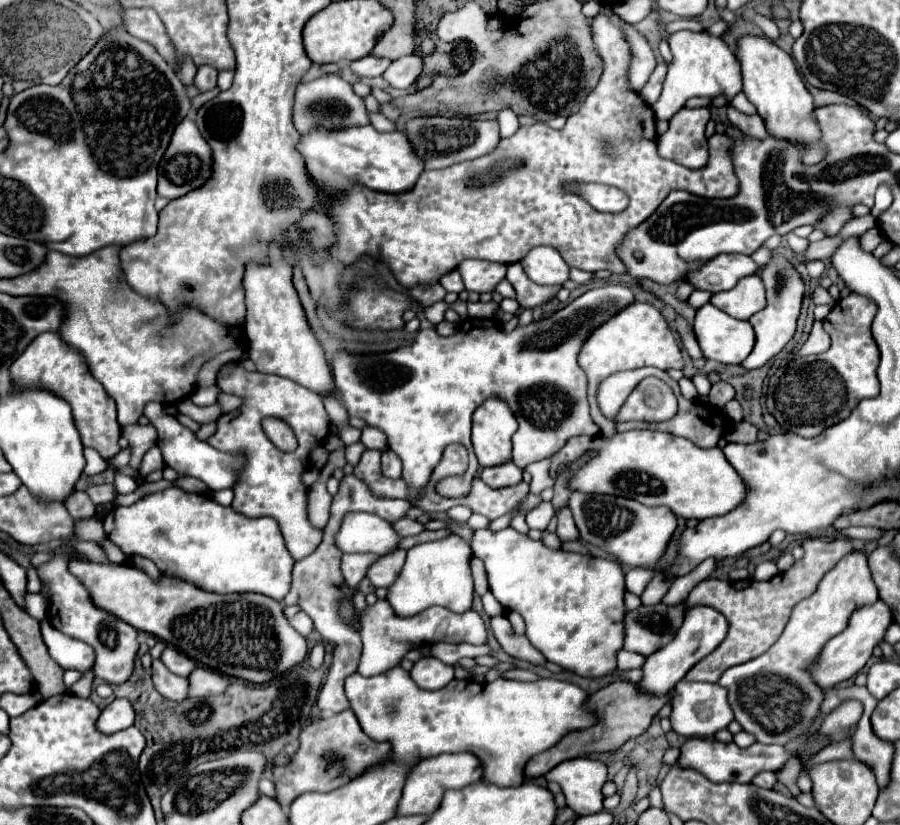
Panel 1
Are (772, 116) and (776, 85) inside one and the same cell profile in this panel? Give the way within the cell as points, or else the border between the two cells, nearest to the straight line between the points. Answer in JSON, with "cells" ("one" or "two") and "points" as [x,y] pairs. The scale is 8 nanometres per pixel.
{"cells":"one","points":[[773,100]]}

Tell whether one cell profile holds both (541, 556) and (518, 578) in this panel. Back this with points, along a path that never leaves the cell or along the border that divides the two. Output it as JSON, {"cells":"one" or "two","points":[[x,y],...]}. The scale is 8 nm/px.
{"cells":"one","points":[[530,566]]}

